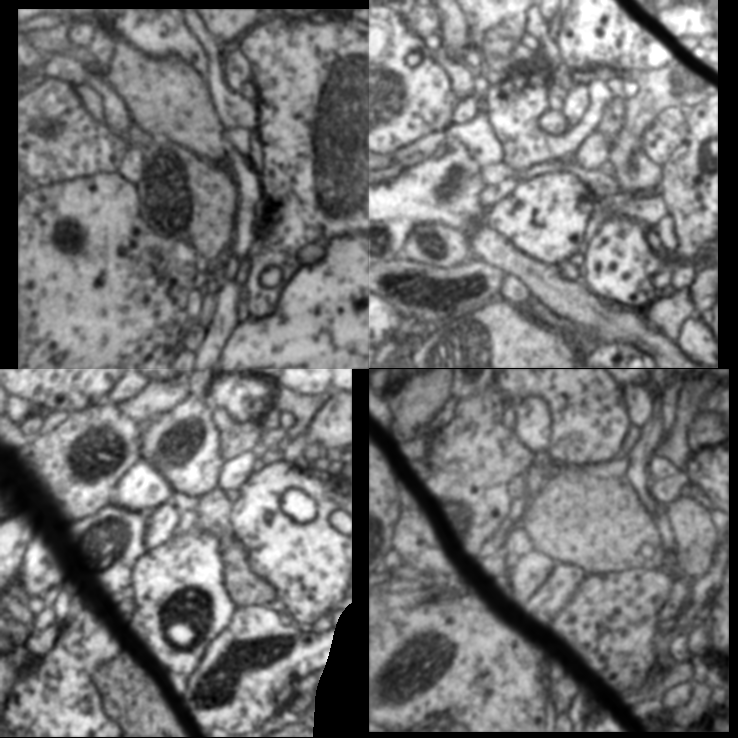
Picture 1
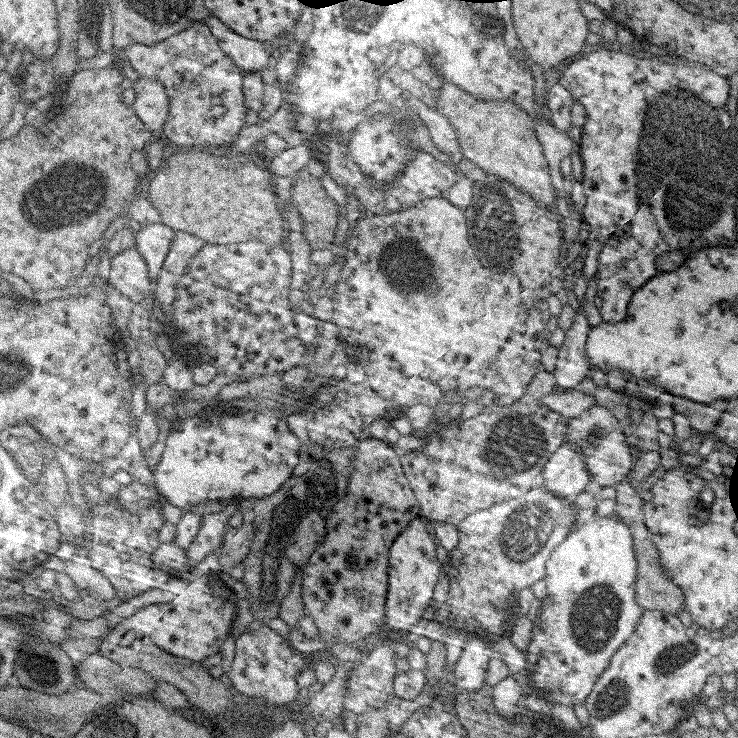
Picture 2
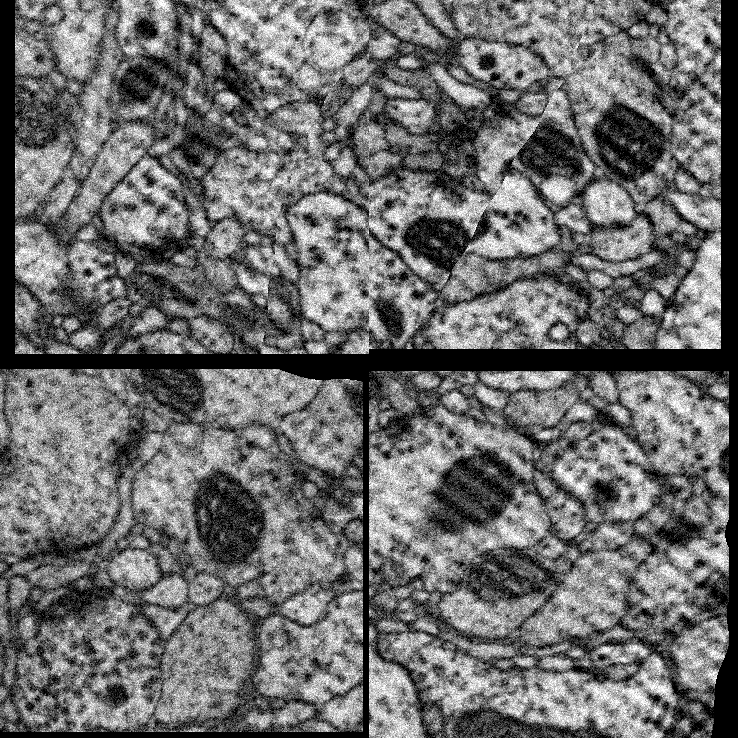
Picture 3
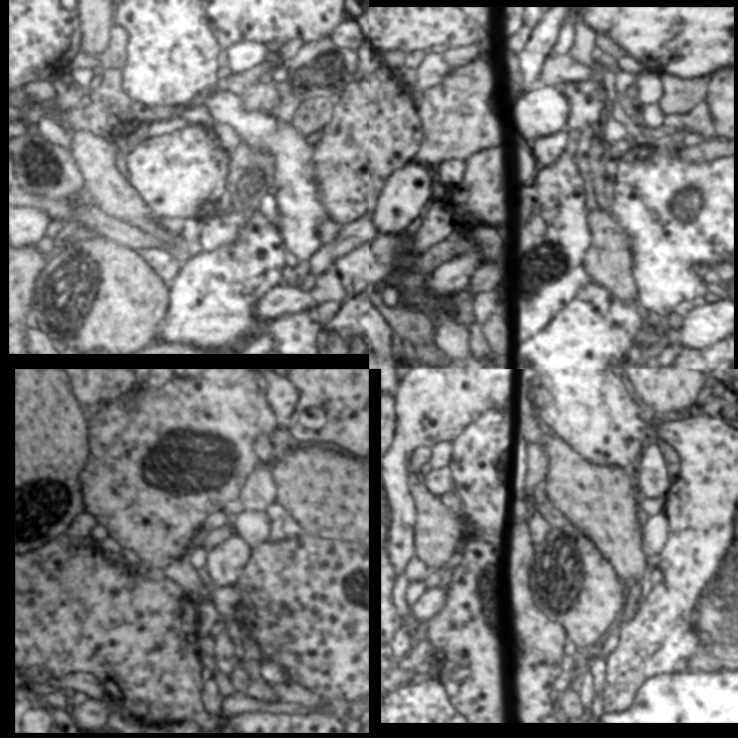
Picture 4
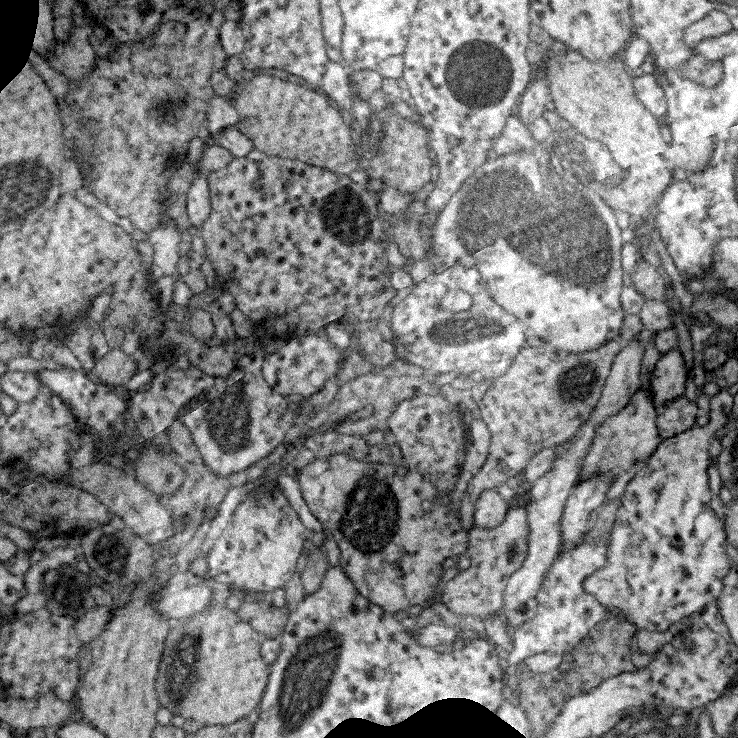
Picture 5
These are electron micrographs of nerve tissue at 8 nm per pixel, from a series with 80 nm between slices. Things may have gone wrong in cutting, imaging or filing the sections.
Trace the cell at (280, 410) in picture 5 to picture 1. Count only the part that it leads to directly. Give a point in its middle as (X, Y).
(516, 107)

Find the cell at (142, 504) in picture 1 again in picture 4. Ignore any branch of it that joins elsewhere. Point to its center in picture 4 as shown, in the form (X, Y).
(538, 114)

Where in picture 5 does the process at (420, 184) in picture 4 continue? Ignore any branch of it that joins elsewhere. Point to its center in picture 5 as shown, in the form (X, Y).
(490, 510)

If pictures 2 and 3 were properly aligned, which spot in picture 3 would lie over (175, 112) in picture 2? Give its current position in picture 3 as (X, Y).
(295, 632)

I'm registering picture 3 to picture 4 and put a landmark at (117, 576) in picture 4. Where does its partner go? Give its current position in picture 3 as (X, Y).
(111, 463)

